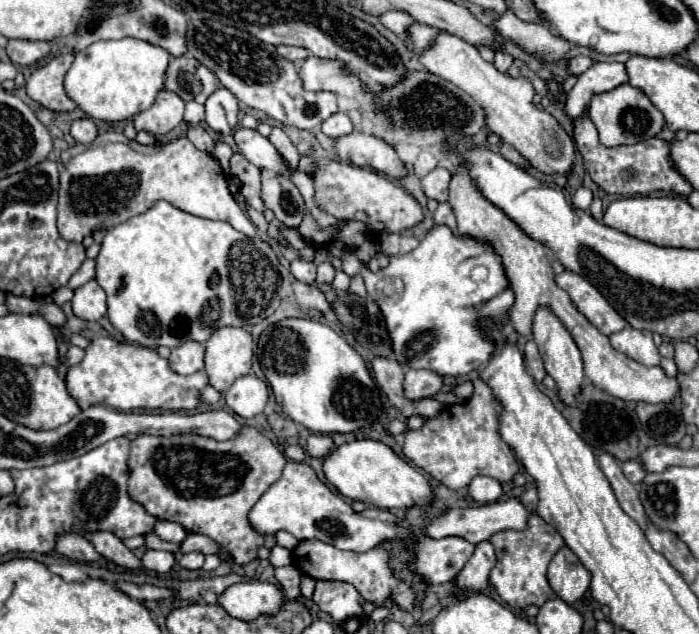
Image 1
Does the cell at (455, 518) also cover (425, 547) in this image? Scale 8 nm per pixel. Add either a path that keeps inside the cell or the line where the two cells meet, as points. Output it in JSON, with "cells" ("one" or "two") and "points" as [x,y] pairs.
{"cells":"two","points":[[423,533],[426,537],[431,537],[432,539],[443,539],[444,537],[451,536],[461,537],[475,546]]}

